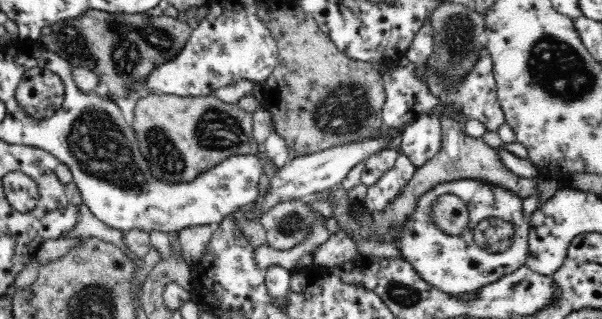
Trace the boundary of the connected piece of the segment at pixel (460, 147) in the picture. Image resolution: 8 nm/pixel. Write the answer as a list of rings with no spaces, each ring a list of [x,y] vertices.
[[[443,104],[438,108],[441,122],[442,143],[438,154],[422,167],[418,167],[418,172],[414,178],[402,190],[402,194],[386,208],[384,213],[374,213],[373,224],[375,224],[375,234],[380,241],[383,236],[388,235],[388,228],[400,220],[404,220],[416,210],[418,200],[436,188],[436,185],[452,182],[456,179],[474,178],[484,180],[490,184],[504,186],[504,188],[514,192],[520,199],[529,198],[537,194],[537,181],[530,178],[523,178],[509,172],[500,161],[497,149],[492,149],[482,138],[472,138],[466,135],[464,125],[460,120],[454,119],[452,113],[443,109]]]

